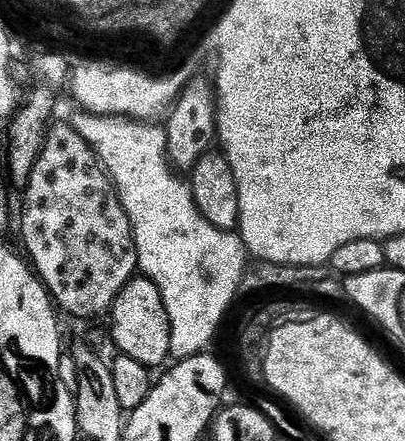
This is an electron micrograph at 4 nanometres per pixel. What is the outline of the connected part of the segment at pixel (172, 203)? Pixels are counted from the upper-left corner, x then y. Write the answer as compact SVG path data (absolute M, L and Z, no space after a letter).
M69 103L60 104L60 118L62 115L65 118L62 120L68 127L75 129L75 133L79 133L83 141L91 145L101 166L105 168L105 174L117 190L119 201L131 221L140 274L150 279L155 289L159 289L159 297L163 297L163 305L171 321L170 356L180 361L208 352L209 342L216 337L233 298L241 291L241 279L247 266L245 242L237 231L215 229L215 225L211 225L211 221L207 221L207 217L199 213L193 200L192 186L186 180L184 183L181 180L184 178L174 174L169 166L169 158L165 155L167 137L164 126L120 115L93 115L82 107Z

